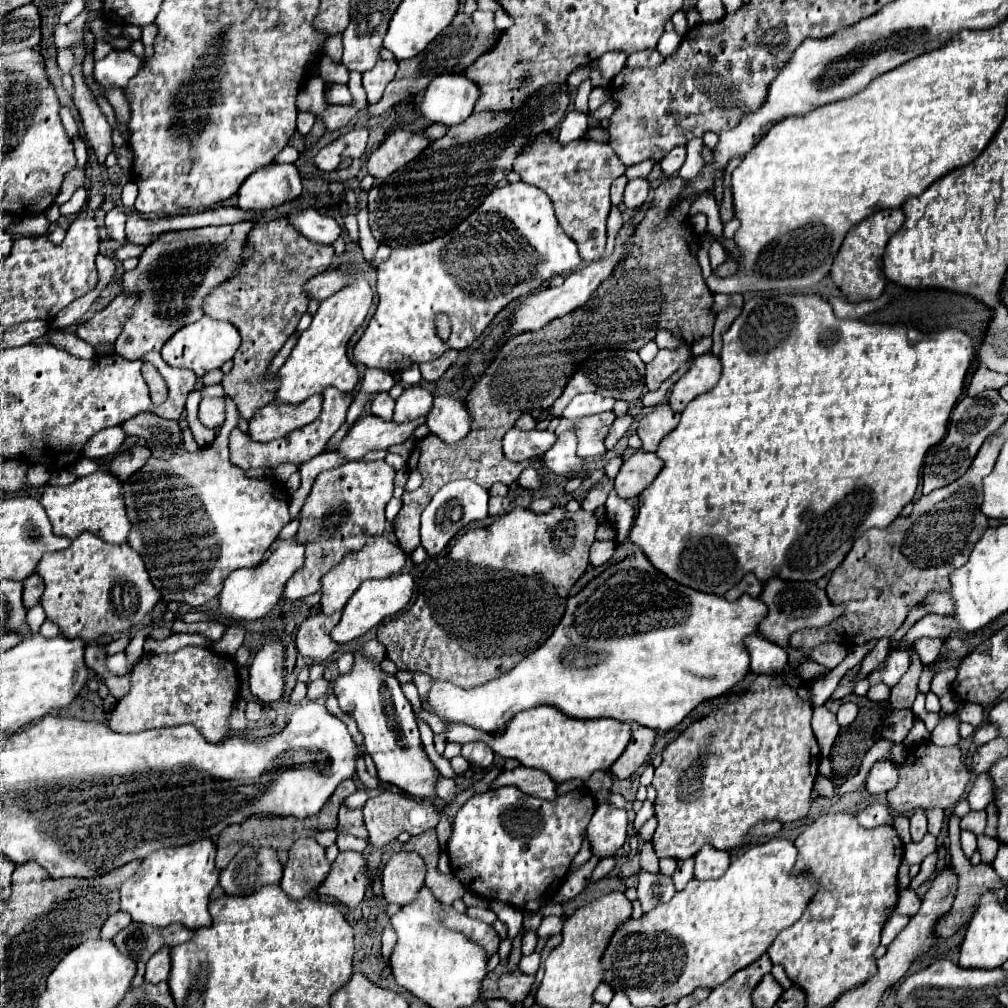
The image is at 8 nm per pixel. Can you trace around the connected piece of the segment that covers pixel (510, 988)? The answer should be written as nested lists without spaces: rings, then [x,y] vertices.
[[[506,958],[500,962],[500,966],[496,966],[484,978],[482,992],[484,992],[484,998],[488,998],[488,1000],[502,998],[510,1006],[514,1006],[528,996],[532,984],[534,984],[534,976],[522,974],[520,968],[508,970],[508,958]]]

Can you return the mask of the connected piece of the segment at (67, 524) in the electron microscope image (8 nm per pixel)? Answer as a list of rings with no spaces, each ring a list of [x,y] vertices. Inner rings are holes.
[[[104,470],[78,478],[70,486],[46,486],[40,504],[46,508],[46,514],[54,526],[54,534],[70,540],[78,538],[82,532],[92,532],[106,542],[120,544],[126,542],[132,528],[126,516],[122,484],[116,476],[112,476],[110,472],[106,474]]]

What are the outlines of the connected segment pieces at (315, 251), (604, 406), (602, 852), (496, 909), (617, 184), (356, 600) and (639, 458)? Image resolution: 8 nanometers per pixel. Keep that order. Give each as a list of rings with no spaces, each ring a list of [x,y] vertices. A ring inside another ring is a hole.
[[[288,220],[256,224],[248,234],[240,270],[204,298],[202,308],[206,316],[228,320],[242,334],[242,346],[234,356],[234,368],[230,374],[224,374],[222,386],[246,420],[272,402],[280,382],[276,374],[266,374],[266,370],[284,342],[294,334],[300,318],[308,312],[310,298],[304,292],[304,282],[326,272],[332,258],[332,246],[308,240]]]
[[[578,394],[566,408],[564,408],[564,418],[570,420],[578,420],[582,416],[592,416],[592,414],[600,414],[606,410],[612,410],[616,400],[612,398],[604,398],[600,394]]]
[[[606,802],[598,804],[586,828],[592,856],[598,856],[598,858],[616,856],[618,848],[622,848],[626,840],[626,826],[628,826],[626,810],[612,808]]]
[[[492,902],[488,908],[498,916],[498,920],[502,920],[508,926],[510,938],[514,938],[522,930],[522,912],[516,910],[514,906],[504,904],[504,902]]]
[[[620,176],[620,178],[614,180],[614,184],[612,184],[612,194],[610,194],[610,196],[612,196],[612,206],[620,206],[620,204],[622,204],[622,194],[624,194],[626,182],[628,182],[626,176]]]
[[[394,574],[390,578],[384,578],[384,580],[366,580],[356,590],[356,594],[348,600],[348,604],[344,606],[342,620],[338,622],[336,630],[332,630],[332,638],[336,642],[344,644],[344,642],[350,642],[350,640],[364,636],[370,628],[380,624],[384,618],[406,608],[406,604],[412,598],[412,592],[414,592],[414,578],[410,574]]]
[[[636,450],[624,460],[616,476],[614,490],[624,500],[636,498],[644,488],[648,488],[648,484],[658,476],[660,470],[662,470],[662,460],[656,454]]]

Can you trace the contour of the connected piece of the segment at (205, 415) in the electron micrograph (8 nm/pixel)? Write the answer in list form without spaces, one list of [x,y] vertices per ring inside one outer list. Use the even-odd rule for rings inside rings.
[[[204,396],[199,404],[198,420],[206,428],[220,428],[226,418],[224,398],[208,398]]]

